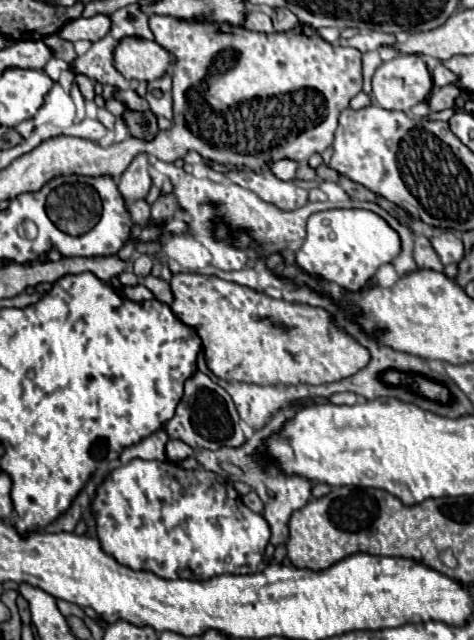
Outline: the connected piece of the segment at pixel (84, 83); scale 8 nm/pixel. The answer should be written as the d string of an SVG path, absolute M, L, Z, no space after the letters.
M75 73L75 83L79 85L83 97L85 97L87 101L93 101L93 97L95 97L95 93L93 93L93 83L95 83L95 81L89 79L89 77L85 77L85 75L77 75L77 73Z

